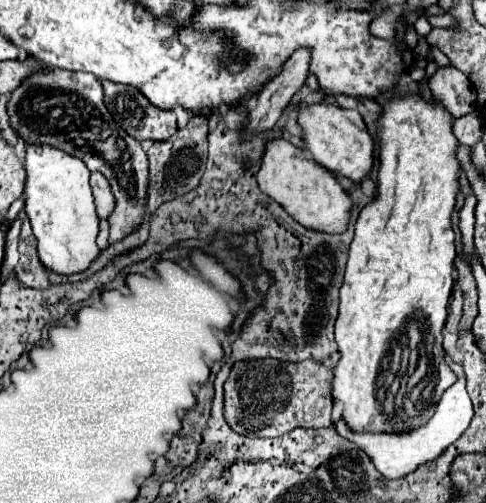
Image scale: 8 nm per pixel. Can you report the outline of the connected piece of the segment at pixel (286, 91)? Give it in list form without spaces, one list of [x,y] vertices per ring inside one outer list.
[[[298,48],[294,54],[284,62],[278,76],[274,76],[260,92],[258,106],[250,110],[248,120],[248,136],[252,132],[262,132],[272,128],[290,98],[304,86],[310,68],[310,48]]]

